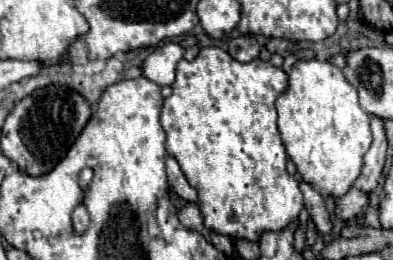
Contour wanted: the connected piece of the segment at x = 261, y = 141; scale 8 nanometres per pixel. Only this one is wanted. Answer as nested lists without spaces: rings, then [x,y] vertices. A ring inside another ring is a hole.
[[[205,47],[205,49],[199,51],[199,55],[193,61],[181,59],[179,65],[177,65],[177,79],[173,83],[173,93],[171,93],[171,97],[165,99],[165,105],[161,109],[161,125],[163,125],[165,133],[167,133],[167,151],[169,151],[169,155],[173,155],[179,161],[189,185],[193,189],[197,189],[197,193],[199,193],[197,205],[199,205],[199,209],[203,213],[205,225],[209,229],[221,233],[221,235],[243,237],[243,239],[249,239],[249,241],[257,241],[263,231],[281,231],[283,227],[287,227],[287,223],[291,219],[295,219],[299,215],[301,207],[303,207],[303,195],[301,195],[301,191],[297,187],[297,179],[289,177],[287,171],[285,171],[287,153],[285,153],[285,147],[283,147],[279,131],[277,131],[275,101],[285,91],[285,87],[287,87],[287,75],[285,75],[283,69],[277,69],[269,61],[261,61],[261,59],[253,59],[251,63],[237,63],[221,47]]]

